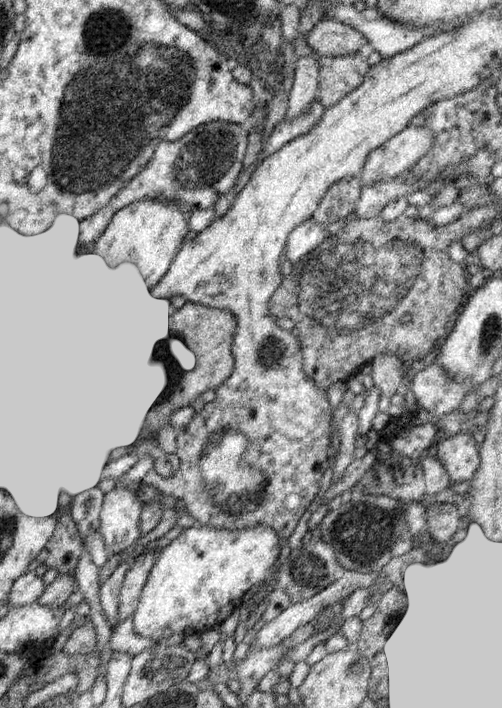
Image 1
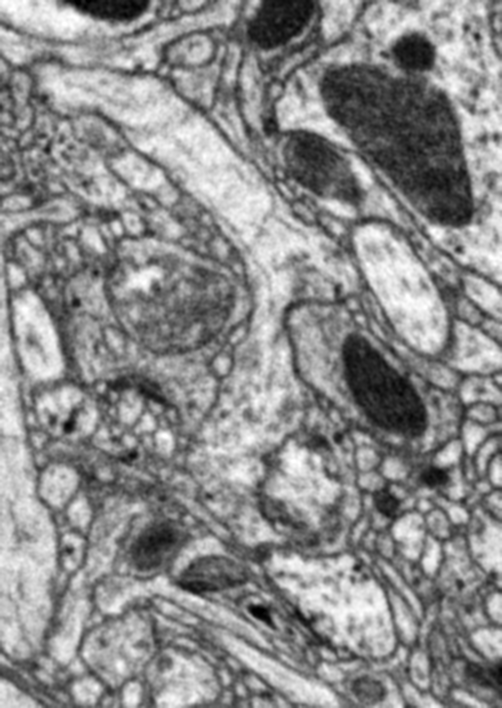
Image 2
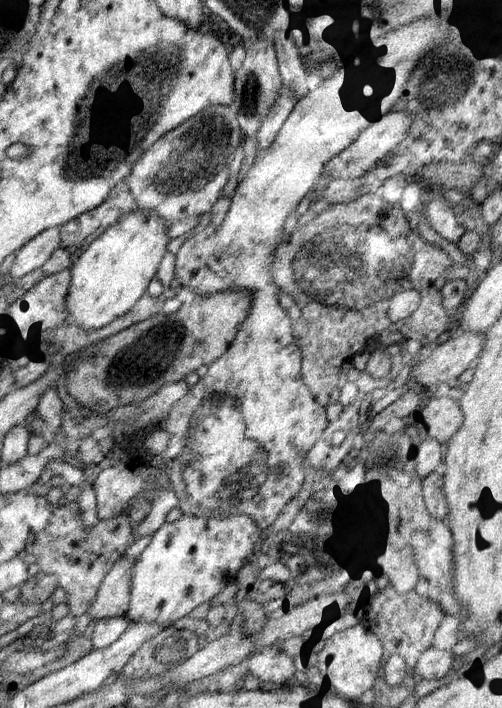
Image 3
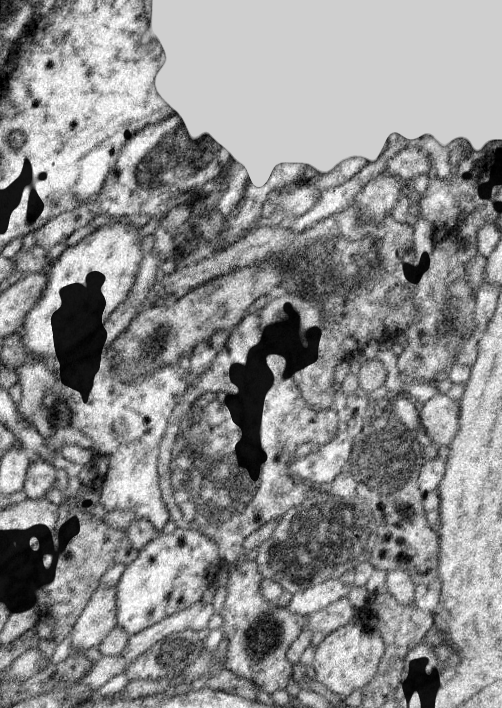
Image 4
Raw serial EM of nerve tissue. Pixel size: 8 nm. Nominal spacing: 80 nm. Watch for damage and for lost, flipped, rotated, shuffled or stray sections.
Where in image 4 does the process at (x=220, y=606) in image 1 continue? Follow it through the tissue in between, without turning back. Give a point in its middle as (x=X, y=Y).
(x=171, y=575)

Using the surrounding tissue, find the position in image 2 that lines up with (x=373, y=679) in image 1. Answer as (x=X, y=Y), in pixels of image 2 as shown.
(x=142, y=682)

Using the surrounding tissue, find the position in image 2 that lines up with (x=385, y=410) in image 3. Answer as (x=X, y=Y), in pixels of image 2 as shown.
(x=123, y=460)

